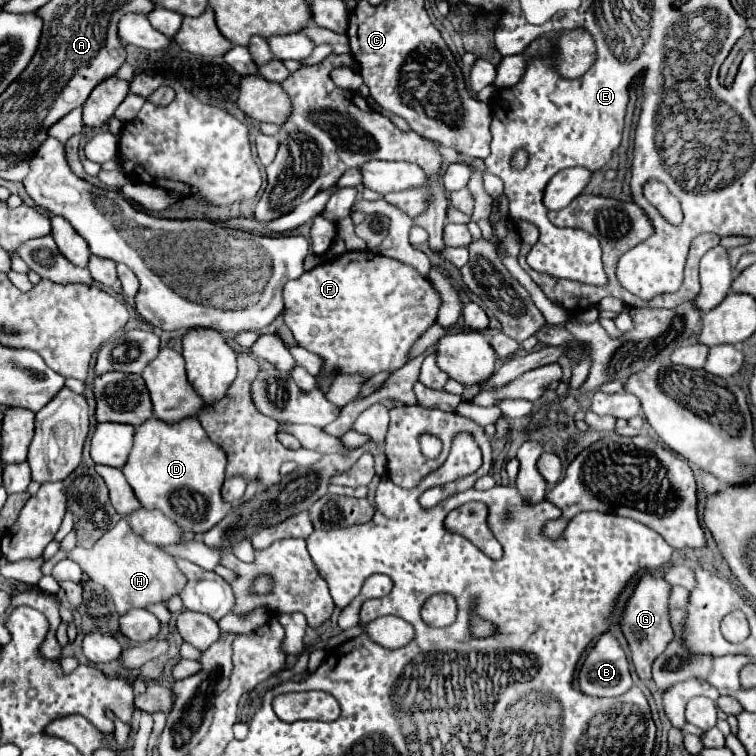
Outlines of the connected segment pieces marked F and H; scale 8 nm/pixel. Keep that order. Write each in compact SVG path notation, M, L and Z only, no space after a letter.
M347 251L327 263L305 271L299 279L287 281L283 287L285 323L297 345L323 359L321 371L331 375L377 375L381 371L397 371L409 361L413 343L437 321L441 297L427 277L411 265L371 251Z
M121 519L113 529L109 529L91 549L75 547L75 545L77 545L77 537L75 537L75 531L71 531L61 541L61 547L71 549L71 551L59 549L50 560L43 564L41 568L43 574L50 573L61 560L69 558L77 561L93 583L103 585L111 593L119 615L127 613L127 609L133 609L133 607L149 607L155 603L167 605L169 599L173 595L179 595L187 583L187 579L183 577L181 569L175 563L175 557L163 551L163 547L143 541L143 537L139 537L127 525L125 519Z

